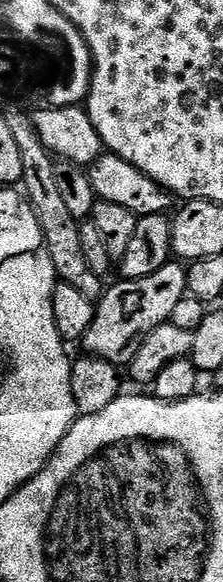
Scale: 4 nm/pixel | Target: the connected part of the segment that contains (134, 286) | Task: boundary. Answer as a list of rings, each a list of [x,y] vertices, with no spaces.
[[[169,262],[158,270],[158,274],[150,274],[150,278],[138,278],[137,280],[121,279],[120,284],[116,284],[107,289],[99,300],[95,301],[93,322],[90,323],[90,330],[86,330],[82,341],[83,351],[89,356],[97,356],[106,362],[117,366],[131,365],[134,354],[142,350],[142,342],[158,326],[169,323],[174,314],[174,306],[182,302],[182,298],[188,291],[188,274],[185,265],[180,262]]]

